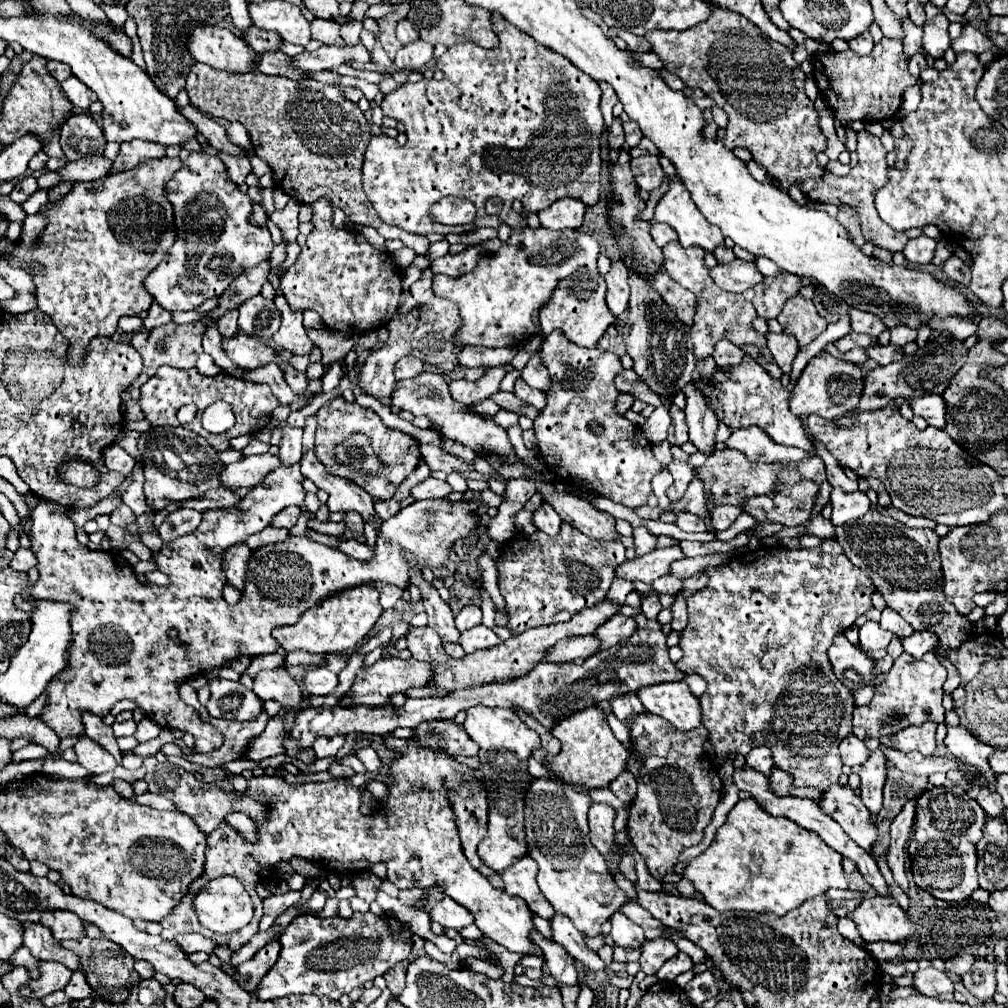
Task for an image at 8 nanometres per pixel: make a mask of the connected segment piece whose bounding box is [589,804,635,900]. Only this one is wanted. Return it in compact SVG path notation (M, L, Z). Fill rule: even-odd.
M591 804L591 808L589 808L589 828L591 828L589 836L591 836L591 844L607 860L607 864L609 864L613 876L615 876L615 882L619 884L619 888L623 888L623 892L627 892L627 896L631 900L635 900L633 884L619 870L621 856L615 852L615 850L619 850L619 844L615 840L613 820L615 820L615 810L611 806L607 806L607 804Z

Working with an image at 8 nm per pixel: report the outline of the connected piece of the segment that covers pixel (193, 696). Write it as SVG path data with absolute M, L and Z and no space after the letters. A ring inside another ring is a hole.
M184 682L179 688L179 693L181 699L186 704L193 707L199 713L201 719L203 719L204 706L201 705L197 699L198 698L197 691L188 682Z

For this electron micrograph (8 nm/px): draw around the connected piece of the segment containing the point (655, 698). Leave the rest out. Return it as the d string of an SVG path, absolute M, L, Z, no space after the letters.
M667 682L639 688L637 698L643 702L647 712L663 716L677 730L685 732L701 724L699 700L691 694L685 682Z

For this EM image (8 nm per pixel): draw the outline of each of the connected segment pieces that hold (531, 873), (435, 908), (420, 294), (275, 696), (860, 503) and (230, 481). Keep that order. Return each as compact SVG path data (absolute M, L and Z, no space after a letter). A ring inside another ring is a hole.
M527 854L519 862L505 868L501 874L501 878L505 882L505 892L509 896L523 898L533 914L537 914L545 920L551 920L555 910L551 908L549 900L539 892L535 876L537 876L537 864Z
M423 894L423 896L415 902L415 908L425 910L433 922L439 922L439 924L445 926L445 928L461 930L463 926L473 924L471 914L469 914L467 910L463 910L463 906L457 904L455 900L451 900L449 896L443 896L439 902L435 902L435 904L429 908L427 896Z
M427 268L421 272L421 278L417 282L411 284L411 294L413 298L417 300L417 304L427 304L427 300L433 296L431 292L431 278L433 278L433 272Z
M283 668L263 670L253 678L253 682L255 682L253 692L261 700L275 700L275 702L283 704L285 708L299 706L303 702L303 696L299 692L299 684Z
M839 486L833 488L831 492L831 504L833 504L833 516L831 516L833 526L839 526L851 518L863 516L871 506L865 492L861 490L845 492L845 490L839 490Z
M255 454L255 456L245 456L239 462L233 462L225 466L225 470L219 474L219 482L227 490L239 490L239 488L253 488L271 472L271 468L277 468L281 462L277 456L271 454Z

